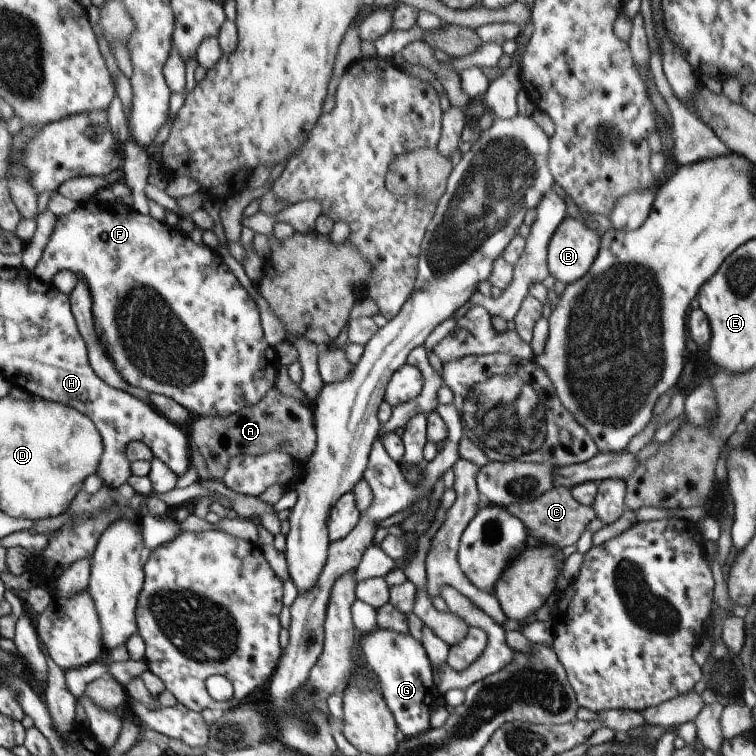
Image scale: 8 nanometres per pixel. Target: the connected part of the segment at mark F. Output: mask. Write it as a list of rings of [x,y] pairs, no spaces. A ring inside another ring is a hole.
[[[96,198],[91,199],[86,203],[77,204],[71,212],[57,217],[53,232],[51,232],[49,240],[31,273],[42,283],[50,283],[53,275],[63,269],[71,271],[78,280],[83,280],[87,285],[92,302],[91,318],[99,346],[106,354],[107,361],[111,361],[115,370],[128,385],[137,386],[148,393],[157,393],[170,398],[180,404],[195,419],[203,417],[225,418],[241,409],[253,406],[274,386],[280,365],[272,355],[272,349],[263,336],[255,301],[252,301],[250,294],[246,294],[246,290],[238,283],[235,275],[230,268],[227,268],[217,251],[211,250],[203,243],[193,243],[181,229],[169,228],[164,222],[155,220],[149,214],[141,214],[117,200],[113,203],[106,203]]]

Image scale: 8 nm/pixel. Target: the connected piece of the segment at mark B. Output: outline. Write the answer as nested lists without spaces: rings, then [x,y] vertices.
[[[573,214],[566,216],[553,231],[546,246],[546,265],[548,274],[563,285],[571,284],[581,278],[593,262],[599,250],[600,236]]]

